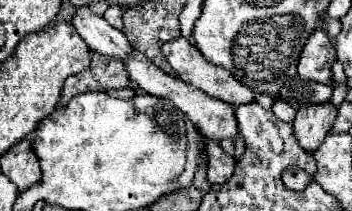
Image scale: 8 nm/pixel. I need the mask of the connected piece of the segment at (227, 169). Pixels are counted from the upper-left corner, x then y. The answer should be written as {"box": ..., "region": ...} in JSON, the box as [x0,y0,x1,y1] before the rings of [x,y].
{"box":[208,140,236,184],"region":[[[208,140],[210,150],[210,162],[208,162],[208,182],[210,184],[224,184],[234,170],[236,160],[228,156],[220,146],[218,140]]]}

